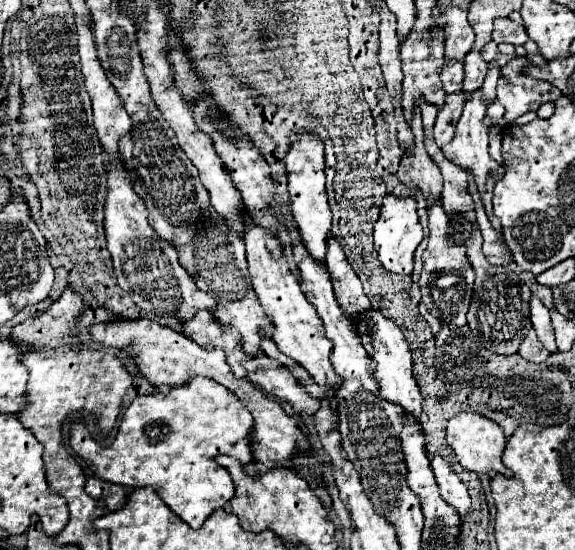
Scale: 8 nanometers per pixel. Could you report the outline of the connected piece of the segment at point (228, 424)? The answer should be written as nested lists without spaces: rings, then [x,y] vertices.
[[[198,376],[198,378],[194,378],[192,382],[184,384],[184,386],[176,386],[176,388],[160,388],[158,392],[154,392],[154,394],[150,394],[150,396],[138,396],[138,398],[134,398],[134,402],[128,406],[128,410],[124,412],[124,416],[122,416],[122,420],[120,420],[118,436],[116,436],[116,440],[112,442],[110,448],[104,448],[104,446],[100,446],[94,438],[90,438],[90,434],[88,434],[84,422],[74,422],[72,432],[70,432],[70,446],[72,446],[72,450],[74,450],[82,460],[88,462],[90,470],[92,470],[98,478],[102,478],[102,480],[106,480],[106,482],[112,482],[112,484],[128,486],[128,488],[144,488],[144,486],[152,486],[152,488],[162,496],[162,500],[170,506],[170,510],[172,510],[176,516],[180,516],[190,528],[200,528],[200,526],[206,522],[206,518],[208,518],[214,510],[224,508],[224,506],[232,500],[232,496],[234,496],[234,484],[232,484],[232,478],[230,478],[230,474],[216,462],[216,456],[231,456],[238,459],[241,463],[244,463],[245,466],[254,462],[254,456],[252,456],[252,432],[254,432],[254,430],[252,430],[252,424],[254,424],[252,414],[246,410],[246,406],[244,406],[244,404],[242,404],[242,402],[240,402],[228,388],[216,384],[216,382],[210,380],[210,378],[202,378],[202,376]]]

